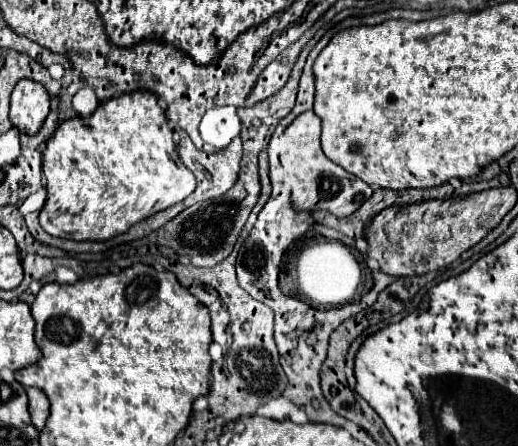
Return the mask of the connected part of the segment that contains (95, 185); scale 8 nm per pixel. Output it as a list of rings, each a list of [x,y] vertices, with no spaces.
[[[148,89],[124,93],[100,103],[88,117],[74,117],[56,127],[42,155],[42,173],[46,177],[48,199],[40,211],[40,225],[54,237],[72,241],[106,241],[116,237],[138,221],[180,203],[196,189],[196,177],[178,157],[172,129],[158,97]]]

